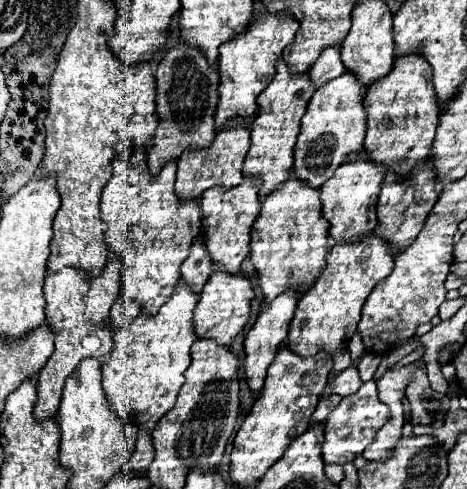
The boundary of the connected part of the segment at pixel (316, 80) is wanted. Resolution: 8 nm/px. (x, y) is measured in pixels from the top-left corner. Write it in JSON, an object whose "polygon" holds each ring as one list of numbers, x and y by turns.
{"polygon":[[334,46,334,48,328,48,326,52,322,52,322,56,316,60,314,68,310,68,308,76,310,76,312,86,320,88,326,82,342,76,344,72,346,72,346,68,340,60,340,46]]}

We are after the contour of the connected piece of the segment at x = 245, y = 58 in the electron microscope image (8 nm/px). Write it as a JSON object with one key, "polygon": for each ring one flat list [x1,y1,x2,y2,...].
{"polygon":[[264,14,260,20,252,20,248,30,242,36,236,36,234,40,226,42,220,50,220,86,218,86,218,106,214,114,214,128,220,130,226,126,226,122,242,120,250,124,254,116,258,114,256,98,258,94,272,82,276,74,276,60,280,58,282,50,294,40,294,34,298,30,298,24,288,14]]}

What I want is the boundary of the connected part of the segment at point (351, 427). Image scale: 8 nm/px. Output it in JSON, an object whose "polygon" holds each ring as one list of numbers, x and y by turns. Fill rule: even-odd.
{"polygon":[[364,382,356,394,342,398,342,402,330,412,324,422,324,444,322,444,322,458,326,464,346,464,354,462,354,458,362,456,368,444,374,442,376,432,390,420,390,408,380,402,376,382]]}

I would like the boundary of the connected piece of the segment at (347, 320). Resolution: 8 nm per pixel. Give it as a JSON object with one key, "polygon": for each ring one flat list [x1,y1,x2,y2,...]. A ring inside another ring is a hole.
{"polygon":[[366,236,358,244,336,244,328,252,326,262,328,264,318,282,300,298,290,324,288,348,302,358,314,356,322,350,334,356,338,348,344,348,350,342,358,328,360,310,366,298,378,282,390,276,394,256,380,236]]}

